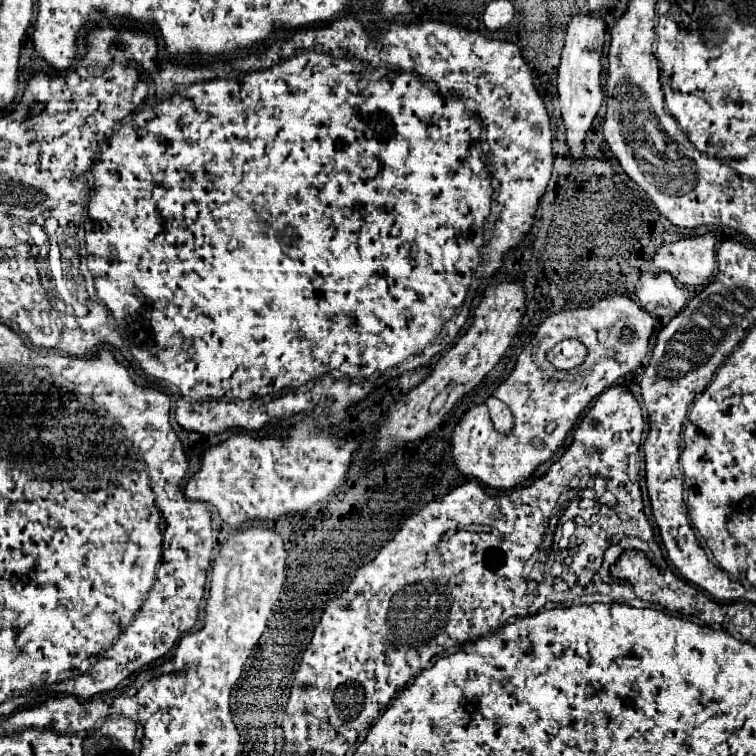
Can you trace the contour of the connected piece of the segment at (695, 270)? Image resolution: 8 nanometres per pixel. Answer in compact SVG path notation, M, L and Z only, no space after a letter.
M707 233L663 245L655 253L654 264L660 271L671 273L683 285L709 285L717 269L715 237Z

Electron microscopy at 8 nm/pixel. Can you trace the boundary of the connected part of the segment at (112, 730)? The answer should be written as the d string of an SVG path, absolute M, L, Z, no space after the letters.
M107 719L101 727L105 737L113 737L125 745L127 751L135 749L135 723L131 719Z

